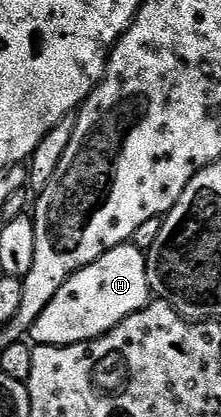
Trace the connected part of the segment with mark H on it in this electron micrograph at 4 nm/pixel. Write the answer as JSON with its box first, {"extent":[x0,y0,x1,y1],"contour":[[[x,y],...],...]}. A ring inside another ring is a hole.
{"extent":[30,241,149,347],"contour":[[[130,241],[120,243],[114,249],[106,251],[102,257],[95,259],[90,265],[72,273],[62,285],[62,289],[54,293],[50,305],[42,309],[38,321],[34,321],[30,339],[33,344],[42,347],[65,347],[75,343],[85,343],[114,329],[122,320],[138,313],[149,302],[148,260],[145,252],[139,251]]]}

